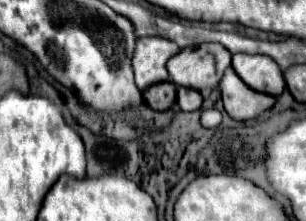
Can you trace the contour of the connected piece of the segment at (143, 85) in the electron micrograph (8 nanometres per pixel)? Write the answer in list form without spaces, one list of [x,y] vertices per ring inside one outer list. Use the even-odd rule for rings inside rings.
[[[164,37],[138,39],[134,59],[132,59],[138,89],[146,91],[156,83],[168,81],[170,75],[166,71],[166,61],[178,51],[180,47],[174,41],[168,41]]]

